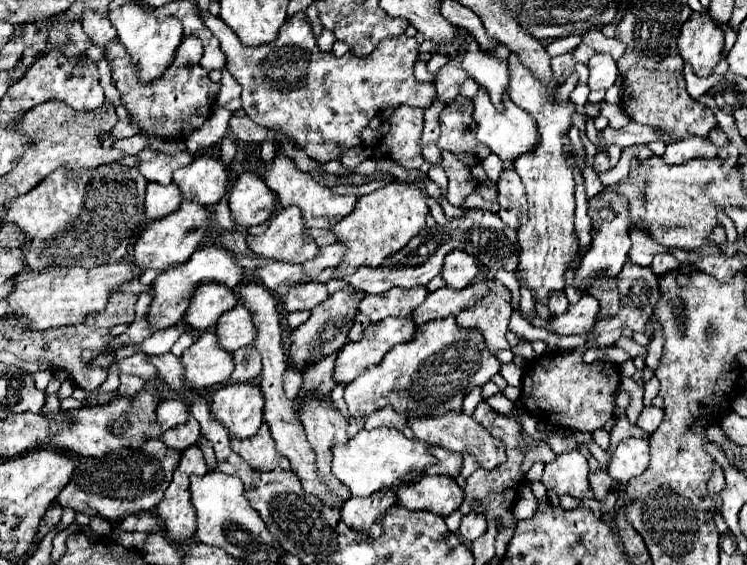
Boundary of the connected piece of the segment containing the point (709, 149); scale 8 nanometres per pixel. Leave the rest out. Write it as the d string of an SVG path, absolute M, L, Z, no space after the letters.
M683 138L673 144L667 144L663 160L669 164L689 162L693 158L713 158L717 156L717 148L709 138Z

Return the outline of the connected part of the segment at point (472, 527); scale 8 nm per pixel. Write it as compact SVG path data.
M469 512L467 516L463 516L461 520L461 526L459 526L459 536L465 538L467 542L473 542L477 540L481 534L485 534L487 530L487 522L481 514L475 514L475 512Z

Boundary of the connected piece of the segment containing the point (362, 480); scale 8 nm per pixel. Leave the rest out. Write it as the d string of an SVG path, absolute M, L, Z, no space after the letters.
M393 428L361 430L347 444L333 446L333 474L349 488L351 496L371 496L383 486L399 486L409 472L423 472L425 466L435 464L429 454L427 442L407 440L401 432Z

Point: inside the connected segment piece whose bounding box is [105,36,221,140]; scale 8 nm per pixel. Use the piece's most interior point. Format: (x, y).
(171, 107)

